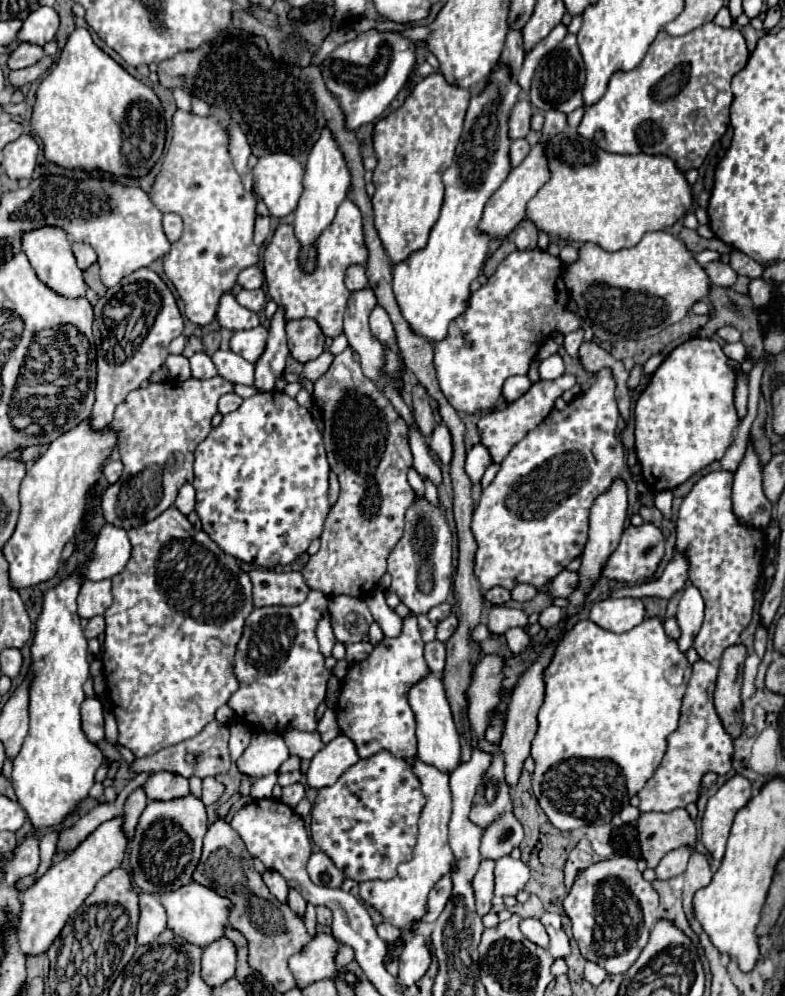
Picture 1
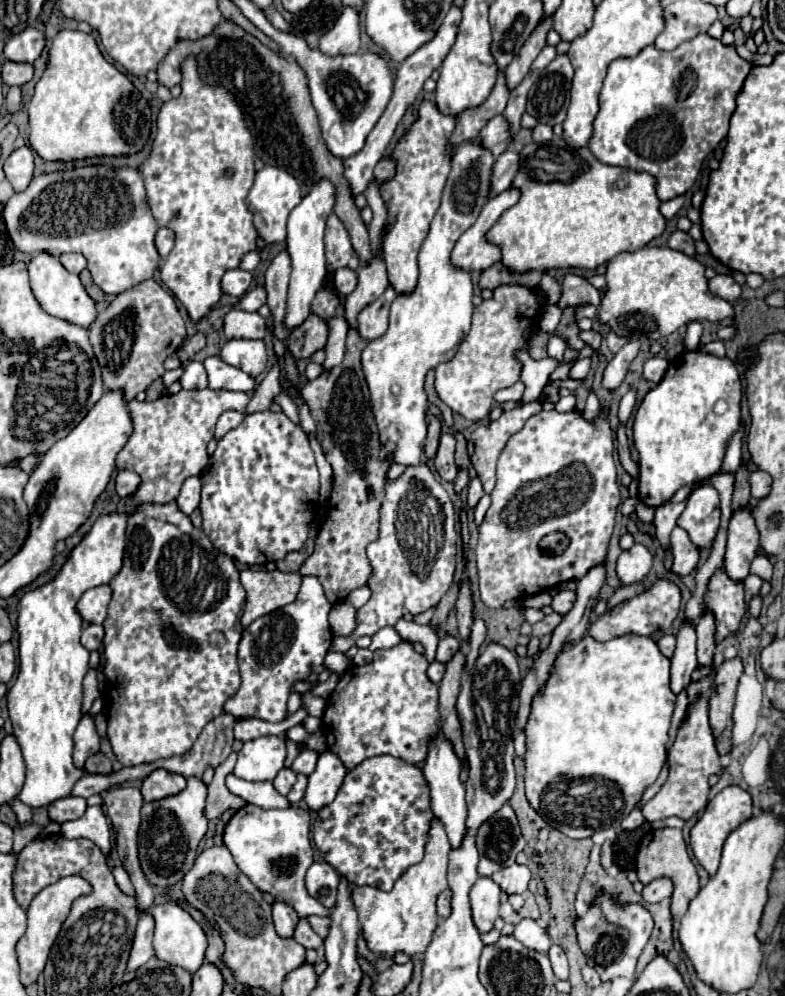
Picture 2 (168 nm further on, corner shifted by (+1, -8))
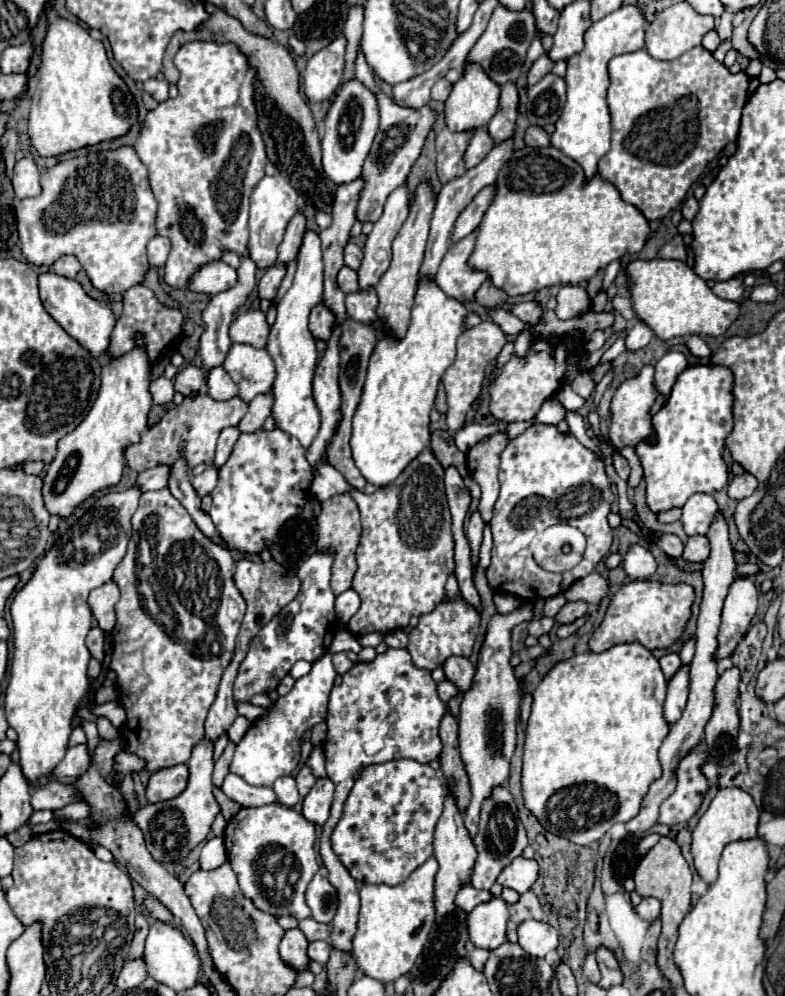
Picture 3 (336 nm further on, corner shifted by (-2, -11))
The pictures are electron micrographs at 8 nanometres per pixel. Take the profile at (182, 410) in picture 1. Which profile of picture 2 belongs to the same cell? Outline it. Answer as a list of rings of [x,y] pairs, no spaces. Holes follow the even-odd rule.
[[[180,390],[178,394],[166,394],[154,402],[130,400],[128,408],[134,422],[134,434],[120,450],[116,464],[120,470],[132,470],[142,476],[142,484],[134,496],[120,500],[118,510],[134,512],[142,502],[166,504],[176,500],[182,482],[188,476],[196,476],[208,464],[206,446],[214,438],[214,424],[220,414],[228,410],[244,412],[248,404],[246,392],[230,390]]]

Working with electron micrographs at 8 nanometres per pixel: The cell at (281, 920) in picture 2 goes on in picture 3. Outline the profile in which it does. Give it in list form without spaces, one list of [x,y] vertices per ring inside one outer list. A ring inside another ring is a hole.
[[[299,927],[287,929],[283,939],[281,939],[281,945],[279,945],[279,953],[281,953],[283,961],[291,963],[291,967],[295,967],[297,971],[305,971],[307,963],[309,963],[307,943],[309,941]]]

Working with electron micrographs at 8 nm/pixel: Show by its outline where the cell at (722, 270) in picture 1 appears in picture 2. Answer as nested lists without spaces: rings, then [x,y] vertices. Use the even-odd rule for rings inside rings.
[[[718,274],[710,280],[710,292],[728,300],[728,302],[734,302],[740,296],[740,286],[734,282],[732,276]]]

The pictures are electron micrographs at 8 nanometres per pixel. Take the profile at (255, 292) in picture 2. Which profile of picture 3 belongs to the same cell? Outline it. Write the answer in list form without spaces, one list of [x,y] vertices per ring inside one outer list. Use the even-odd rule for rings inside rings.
[[[273,265],[265,271],[265,275],[259,279],[257,289],[259,289],[259,299],[269,299],[273,301],[273,297],[277,295],[277,289],[281,285],[281,279],[285,277],[285,267],[283,265]]]

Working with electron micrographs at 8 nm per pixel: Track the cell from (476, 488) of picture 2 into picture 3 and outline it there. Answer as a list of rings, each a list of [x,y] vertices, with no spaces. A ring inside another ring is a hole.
[[[473,511],[471,517],[469,517],[469,525],[467,525],[467,539],[469,539],[469,545],[471,545],[471,559],[473,559],[473,565],[479,561],[477,557],[477,551],[479,551],[479,543],[481,543],[481,537],[483,537],[483,519],[481,519],[481,513],[479,511]]]

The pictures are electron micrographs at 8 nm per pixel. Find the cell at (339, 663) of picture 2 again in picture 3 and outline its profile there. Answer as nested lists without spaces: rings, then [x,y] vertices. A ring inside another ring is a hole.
[[[331,653],[323,655],[313,663],[309,675],[297,679],[295,687],[277,701],[277,707],[271,709],[267,719],[255,721],[241,743],[235,749],[235,757],[231,763],[231,773],[245,779],[249,785],[265,785],[271,787],[275,779],[291,775],[301,757],[301,739],[303,733],[309,731],[313,725],[325,721],[327,717],[327,703],[329,691],[337,677],[337,671],[331,661]]]

